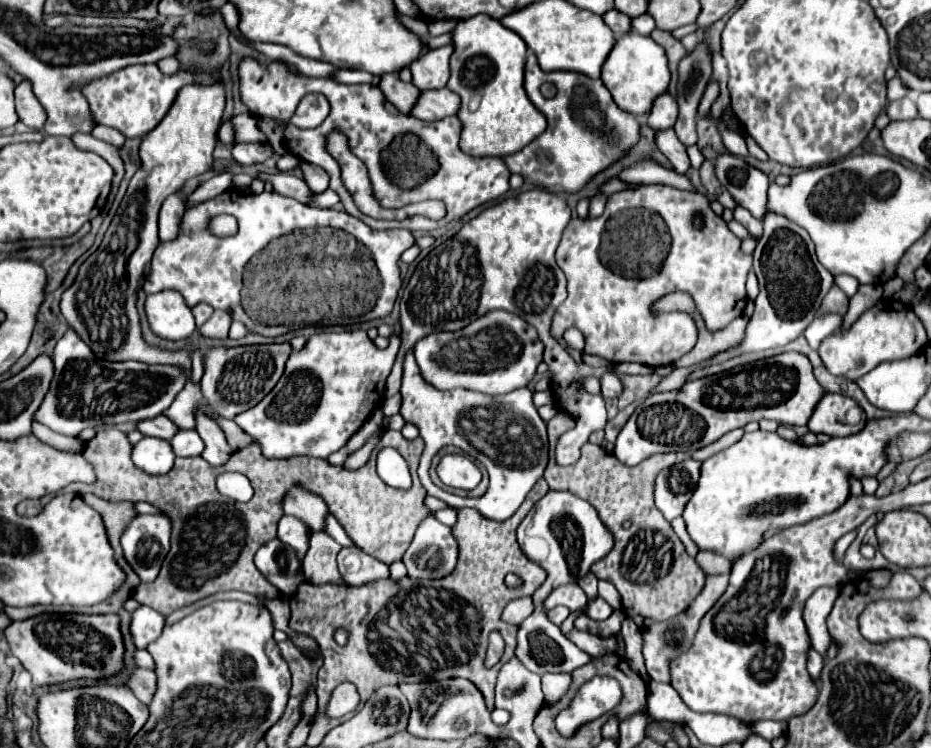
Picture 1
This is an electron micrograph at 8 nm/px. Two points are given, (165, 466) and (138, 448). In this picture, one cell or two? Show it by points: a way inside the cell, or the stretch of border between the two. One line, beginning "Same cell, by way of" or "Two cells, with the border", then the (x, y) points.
Same cell, by way of (159, 464)

